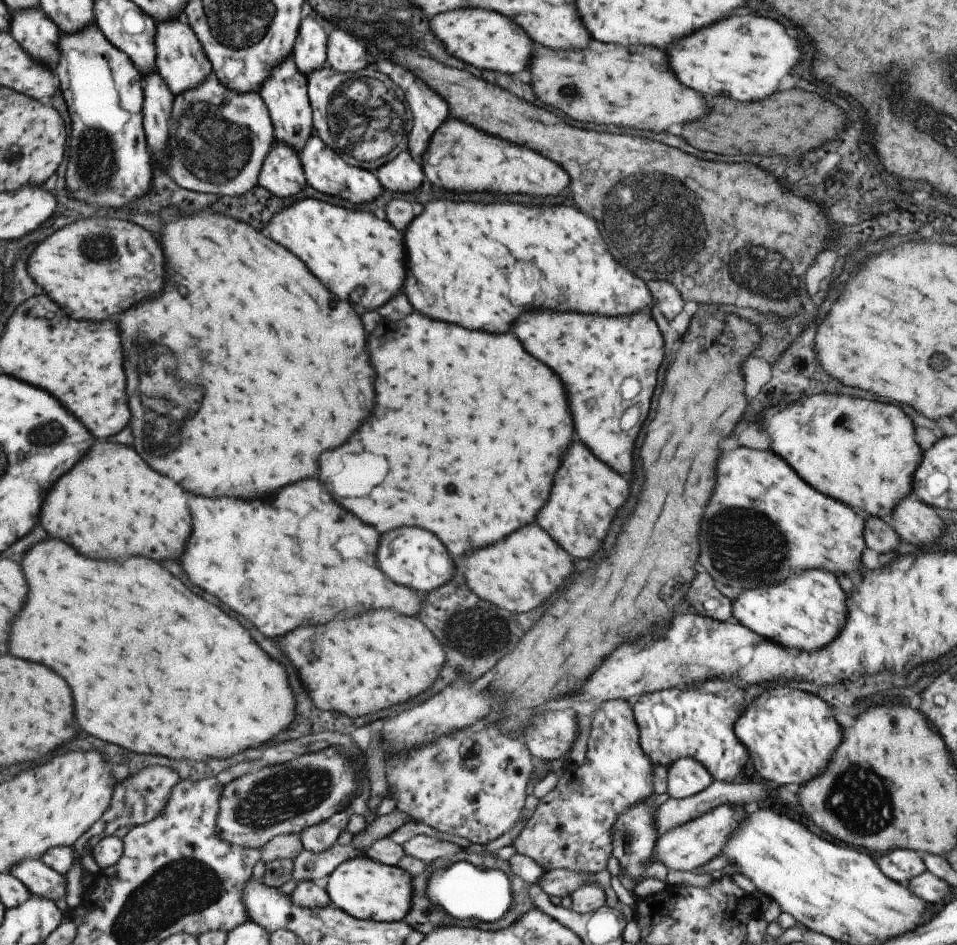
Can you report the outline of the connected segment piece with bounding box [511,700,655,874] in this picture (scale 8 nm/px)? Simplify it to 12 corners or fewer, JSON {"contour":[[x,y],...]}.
{"contour":[[603,702],[512,840],[541,870],[605,871],[655,796],[631,705]]}

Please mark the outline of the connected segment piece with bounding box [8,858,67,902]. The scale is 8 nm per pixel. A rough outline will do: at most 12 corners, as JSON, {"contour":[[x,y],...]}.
{"contour":[[40,860],[9,868],[31,895],[65,898],[65,876]]}

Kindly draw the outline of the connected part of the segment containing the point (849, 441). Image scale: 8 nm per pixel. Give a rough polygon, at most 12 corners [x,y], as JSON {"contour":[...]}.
{"contour":[[893,404],[767,408],[769,448],[821,494],[887,516],[921,462]]}

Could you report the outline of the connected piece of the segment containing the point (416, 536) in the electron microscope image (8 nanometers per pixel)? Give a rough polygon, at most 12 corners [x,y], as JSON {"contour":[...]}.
{"contour":[[421,528],[379,536],[377,568],[425,594],[449,582],[455,562]]}

